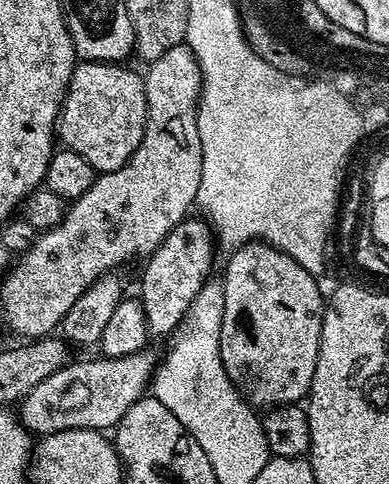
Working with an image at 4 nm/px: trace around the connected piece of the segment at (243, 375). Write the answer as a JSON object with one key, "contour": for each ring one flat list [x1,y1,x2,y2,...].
{"contour":[[244,242,239,248,229,253,230,261,226,264,226,280,221,281,224,290,224,314,222,325,218,335,218,349,224,370,228,378,233,382,235,388,242,393,243,397,251,405,266,404,265,406,281,406,283,404,298,404,309,393,312,386,312,378,316,374,316,358,320,350,320,338,322,337,322,314,324,311,324,292,318,289,319,281,309,272,300,266,288,254,284,254,279,248,273,248,265,242]]}

